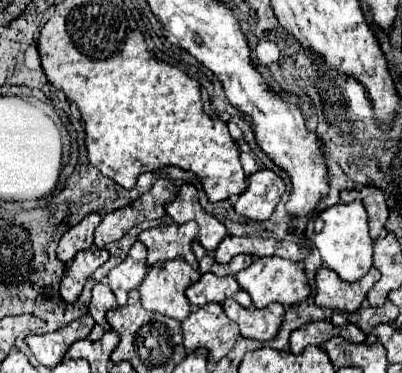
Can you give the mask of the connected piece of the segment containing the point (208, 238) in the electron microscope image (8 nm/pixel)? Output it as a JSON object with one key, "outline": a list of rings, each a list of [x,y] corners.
{"outline":[[[198,204],[194,206],[196,216],[194,220],[200,224],[200,234],[198,240],[206,250],[216,250],[216,246],[222,242],[222,238],[226,236],[226,228],[222,222],[218,222],[216,218],[212,218],[208,212],[204,212],[202,208],[198,208]]]}

